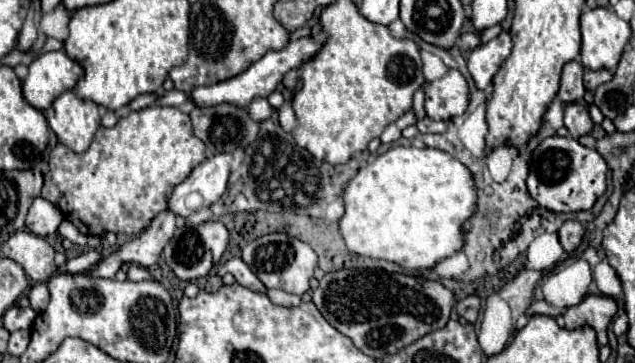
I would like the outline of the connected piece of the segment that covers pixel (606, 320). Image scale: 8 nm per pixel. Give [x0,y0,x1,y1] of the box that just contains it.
[565,295,617,345]

